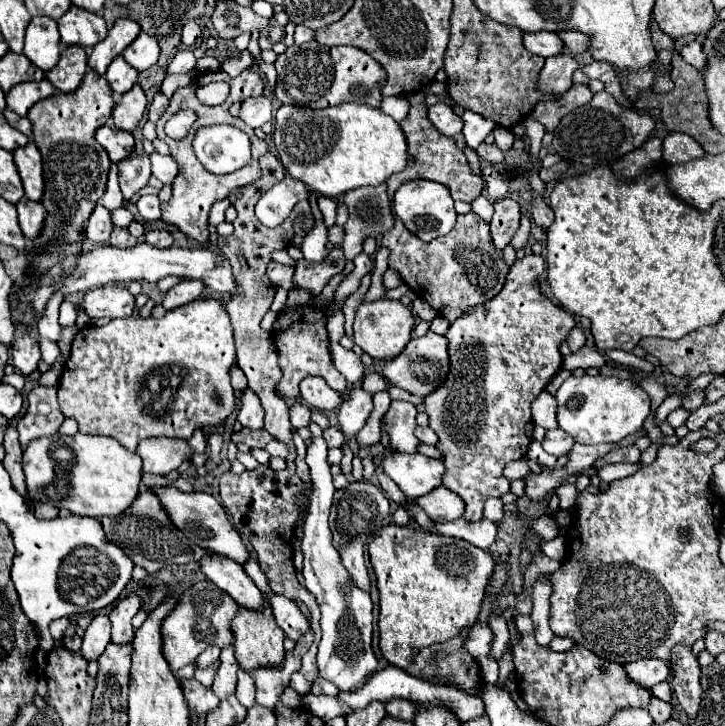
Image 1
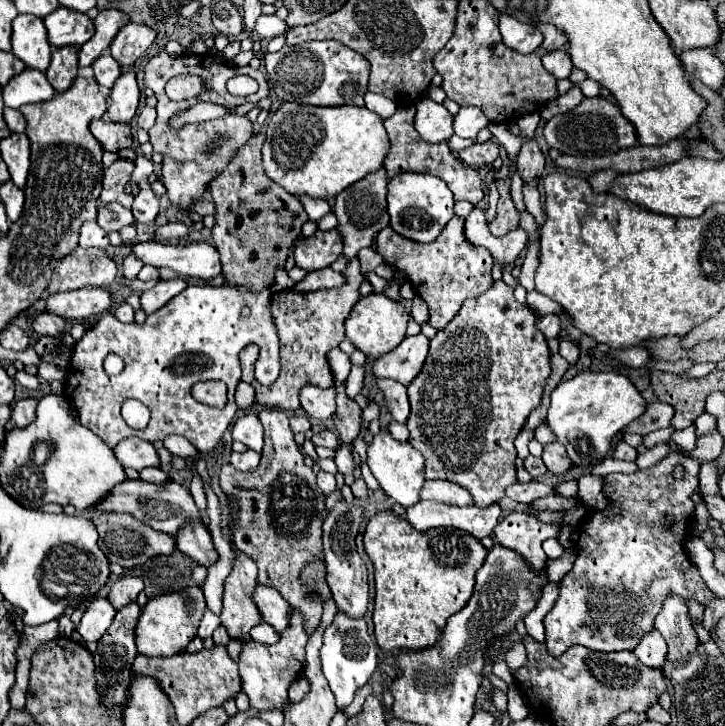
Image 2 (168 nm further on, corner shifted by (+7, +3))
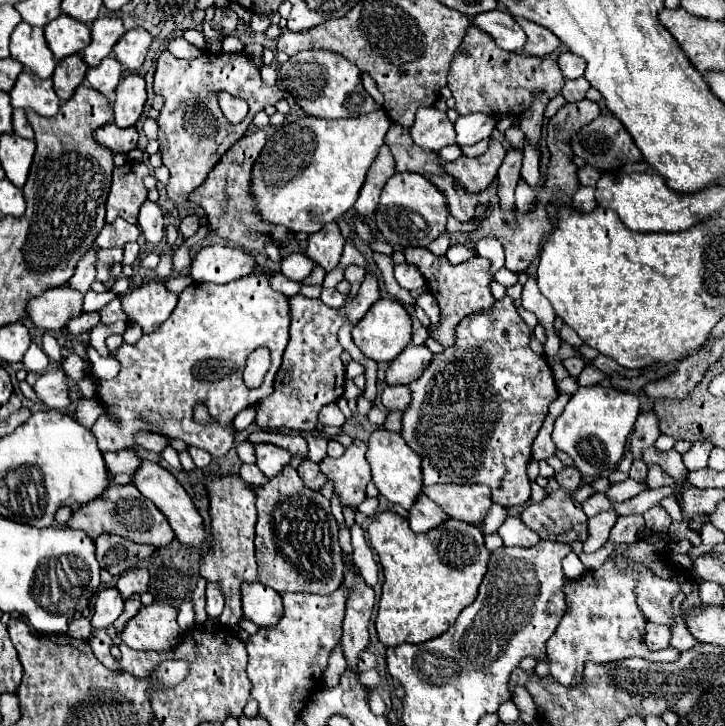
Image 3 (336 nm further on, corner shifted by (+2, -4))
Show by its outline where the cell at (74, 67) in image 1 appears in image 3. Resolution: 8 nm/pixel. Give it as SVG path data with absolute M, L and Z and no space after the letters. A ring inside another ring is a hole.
M71 54L63 60L57 62L57 68L53 72L53 88L57 92L57 96L61 100L69 100L75 92L75 88L83 82L85 78L85 72L87 72L87 64L83 62L81 54Z

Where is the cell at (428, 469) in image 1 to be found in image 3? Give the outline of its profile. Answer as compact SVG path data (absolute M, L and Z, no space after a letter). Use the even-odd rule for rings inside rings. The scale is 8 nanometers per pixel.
M377 428L369 438L369 450L367 450L367 462L371 464L373 482L379 488L379 492L393 504L401 504L405 510L409 510L417 498L423 492L423 476L421 476L421 458L415 450L407 446L407 442L401 438L401 434L389 432L385 428Z

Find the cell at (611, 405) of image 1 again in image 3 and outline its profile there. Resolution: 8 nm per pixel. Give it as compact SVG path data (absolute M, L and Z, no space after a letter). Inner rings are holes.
M583 386L567 402L561 416L555 420L553 442L559 450L567 452L577 470L585 478L609 476L617 470L617 462L623 458L627 436L639 416L639 398L629 392L621 392L605 386Z

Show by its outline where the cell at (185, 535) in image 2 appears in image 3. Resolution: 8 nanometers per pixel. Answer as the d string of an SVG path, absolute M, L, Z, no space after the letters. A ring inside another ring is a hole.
M143 460L141 468L133 474L133 484L137 486L137 490L139 490L141 494L145 494L151 502L155 502L155 506L167 516L167 520L169 520L169 524L171 524L171 528L173 528L173 532L175 532L175 538L177 538L183 546L187 546L187 548L197 548L197 546L201 546L201 544L205 542L205 536L207 536L207 534L205 534L203 518L201 518L201 514L197 512L191 496L185 492L185 488L177 482L177 478L175 478L171 472L167 472L165 468L161 468L161 466L155 464L155 462Z

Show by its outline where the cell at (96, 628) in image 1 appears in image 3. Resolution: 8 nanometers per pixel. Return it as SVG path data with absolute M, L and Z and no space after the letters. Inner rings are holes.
M115 588L101 590L95 600L95 614L91 618L91 628L95 632L105 630L119 618L121 612L123 612L123 600L119 598L119 592Z

